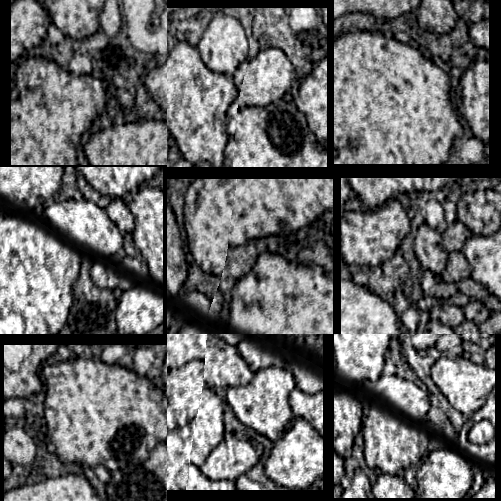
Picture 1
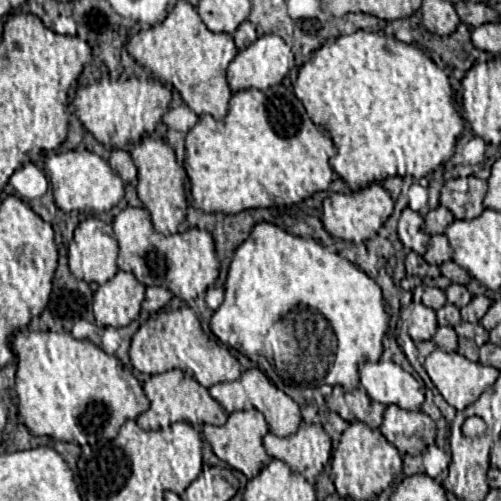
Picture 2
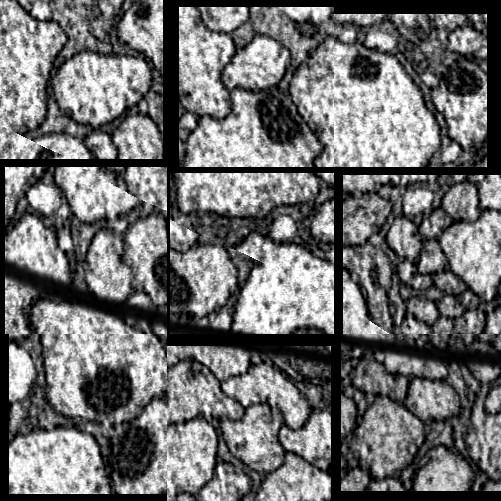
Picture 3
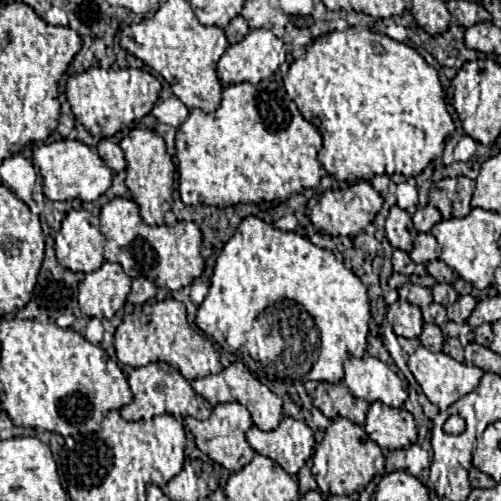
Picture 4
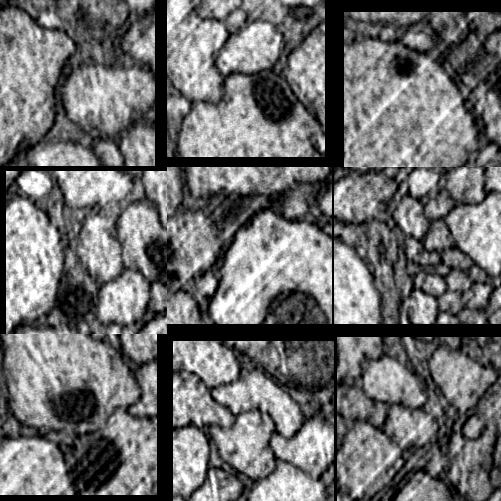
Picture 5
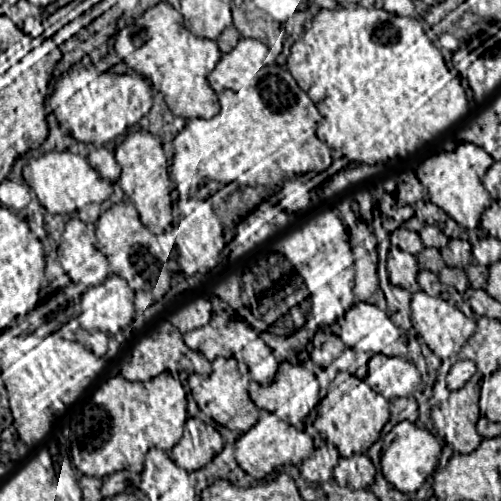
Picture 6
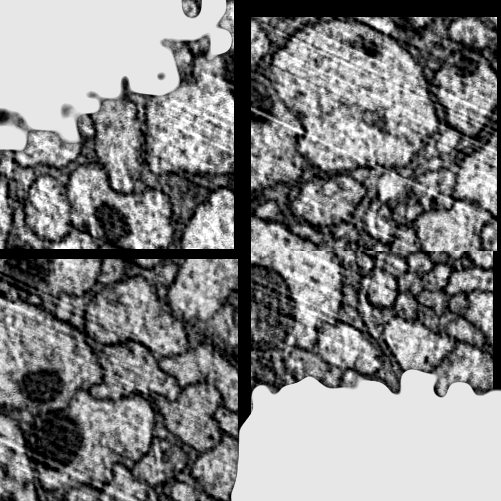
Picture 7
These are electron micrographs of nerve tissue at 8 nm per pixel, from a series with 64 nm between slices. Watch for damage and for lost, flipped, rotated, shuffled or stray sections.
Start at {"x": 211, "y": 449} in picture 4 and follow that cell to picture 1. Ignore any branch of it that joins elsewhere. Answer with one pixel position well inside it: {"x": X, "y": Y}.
{"x": 264, "y": 402}

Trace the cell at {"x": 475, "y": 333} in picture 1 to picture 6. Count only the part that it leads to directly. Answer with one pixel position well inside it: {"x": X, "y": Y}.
{"x": 430, "y": 258}

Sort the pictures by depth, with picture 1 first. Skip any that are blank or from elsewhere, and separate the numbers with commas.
1, 2, 4, 7, 5, 3, 6

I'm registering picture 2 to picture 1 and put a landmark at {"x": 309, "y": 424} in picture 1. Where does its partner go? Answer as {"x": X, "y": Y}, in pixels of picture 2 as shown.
{"x": 283, "y": 466}

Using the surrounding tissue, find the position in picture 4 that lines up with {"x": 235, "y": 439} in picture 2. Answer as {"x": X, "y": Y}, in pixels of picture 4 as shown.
{"x": 218, "y": 434}

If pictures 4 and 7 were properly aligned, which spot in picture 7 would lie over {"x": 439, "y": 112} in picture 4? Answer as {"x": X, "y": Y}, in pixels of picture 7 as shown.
{"x": 421, "y": 106}

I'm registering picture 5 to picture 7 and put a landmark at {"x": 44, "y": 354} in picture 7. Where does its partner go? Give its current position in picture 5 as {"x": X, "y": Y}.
{"x": 80, "y": 376}

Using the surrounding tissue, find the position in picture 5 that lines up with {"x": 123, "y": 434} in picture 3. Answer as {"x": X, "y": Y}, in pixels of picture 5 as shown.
{"x": 87, "y": 442}

